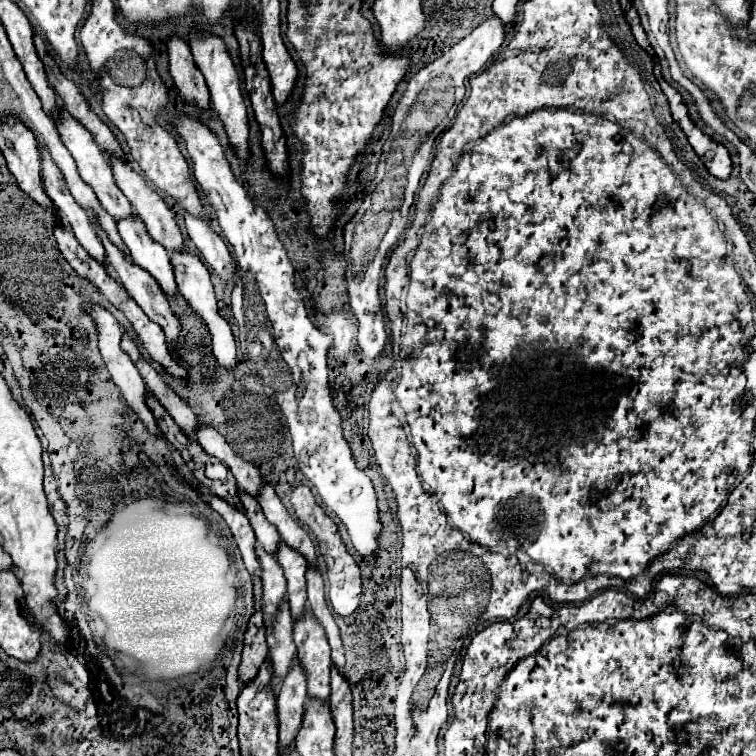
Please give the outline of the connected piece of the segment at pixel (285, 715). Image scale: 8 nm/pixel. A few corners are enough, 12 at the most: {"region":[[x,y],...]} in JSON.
{"region":[[295,662],[277,696],[279,752],[293,744],[307,704]]}

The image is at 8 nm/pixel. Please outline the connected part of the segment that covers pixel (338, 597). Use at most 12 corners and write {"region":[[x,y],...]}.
{"region":[[307,486],[291,494],[327,564],[329,600],[349,616],[359,604],[361,574],[335,522]]}

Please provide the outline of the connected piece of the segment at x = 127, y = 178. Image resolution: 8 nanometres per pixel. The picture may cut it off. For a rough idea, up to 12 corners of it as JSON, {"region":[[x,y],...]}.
{"region":[[111,158],[113,176],[167,252],[185,250],[183,236],[157,192],[129,164]]}

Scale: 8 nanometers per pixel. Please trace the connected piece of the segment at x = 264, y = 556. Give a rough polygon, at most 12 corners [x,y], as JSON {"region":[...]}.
{"region":[[259,544],[263,612],[273,616],[287,590],[275,556]]}

